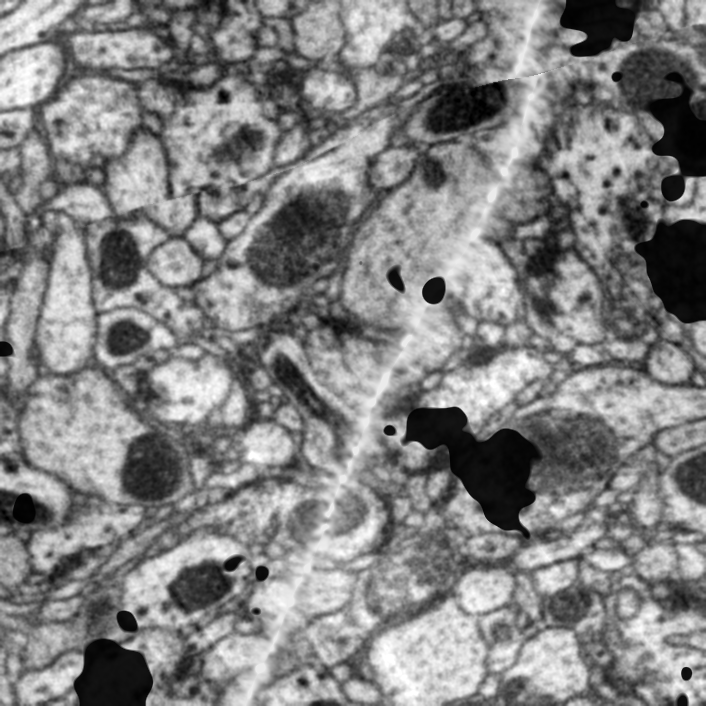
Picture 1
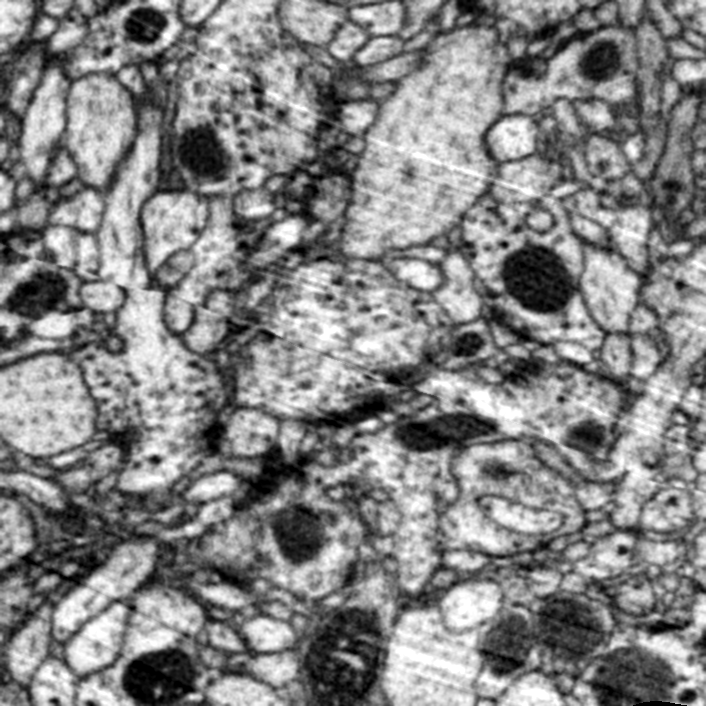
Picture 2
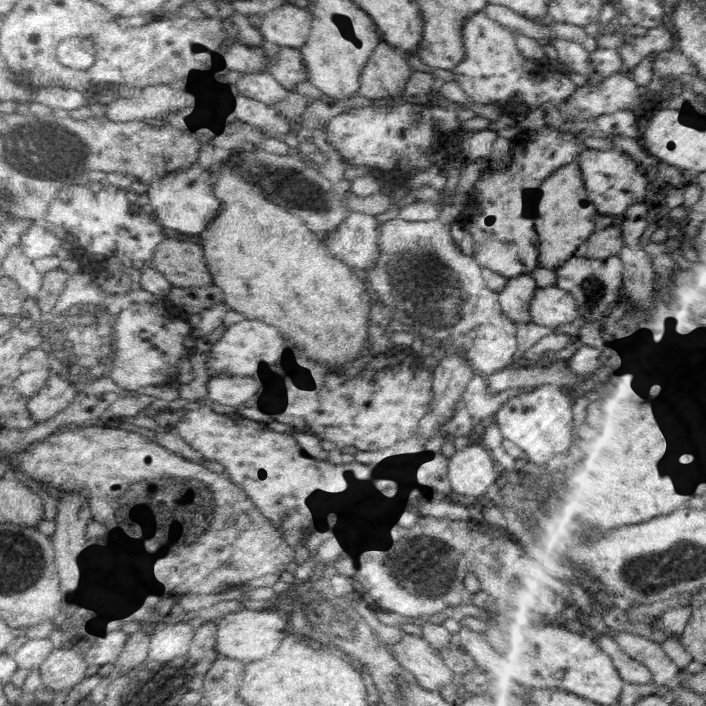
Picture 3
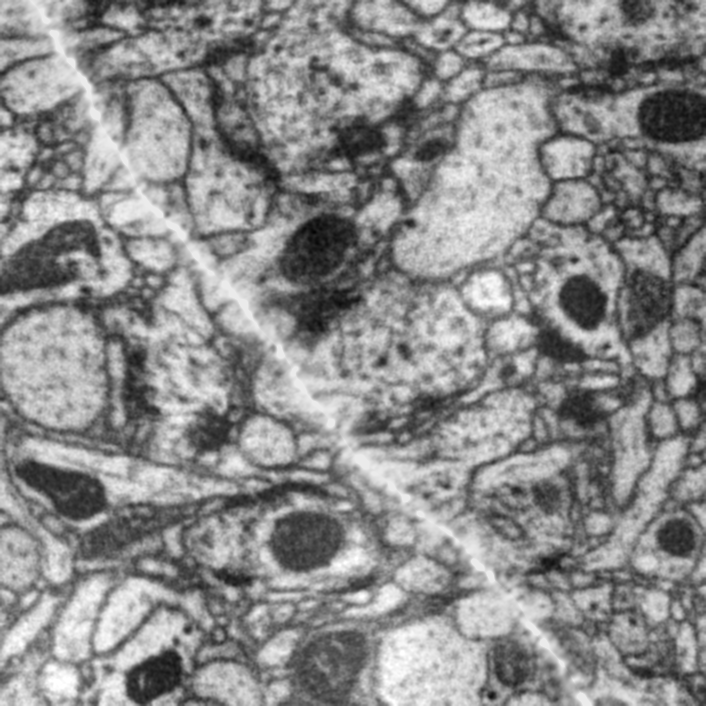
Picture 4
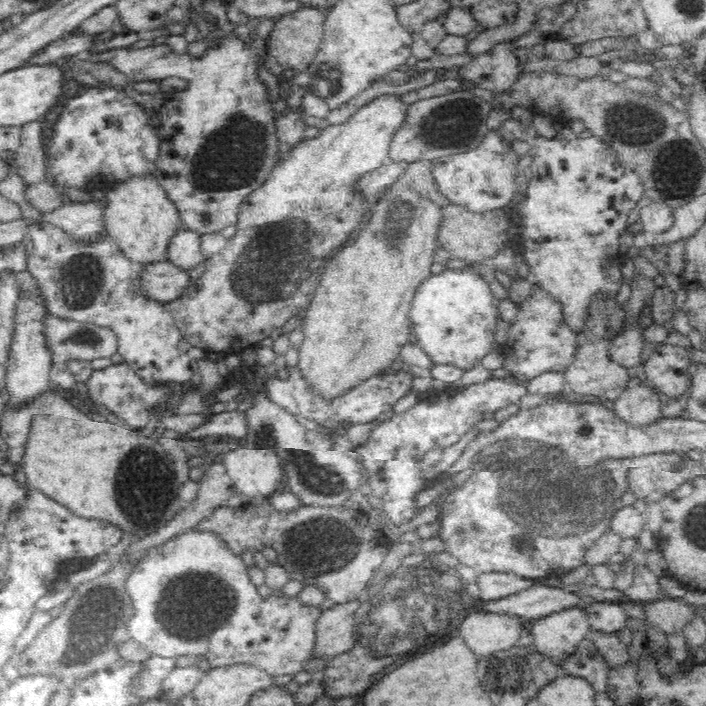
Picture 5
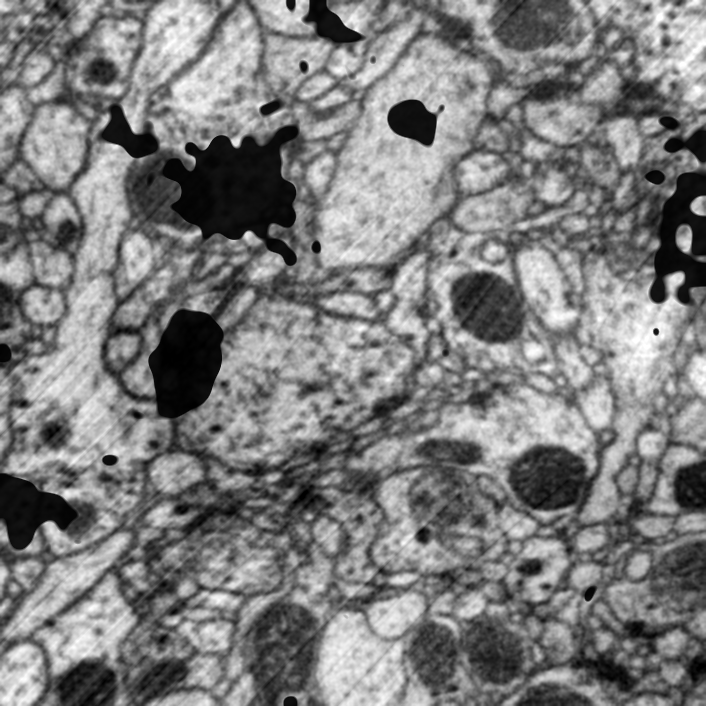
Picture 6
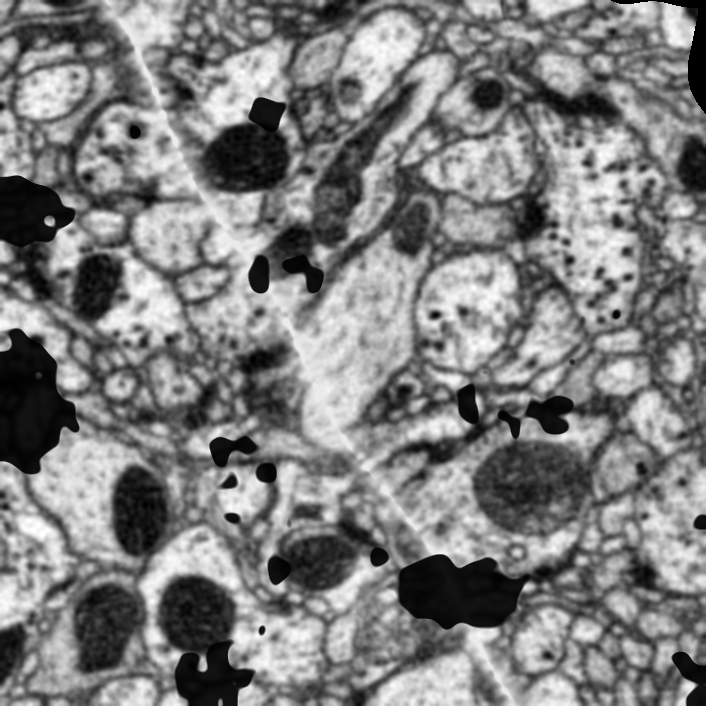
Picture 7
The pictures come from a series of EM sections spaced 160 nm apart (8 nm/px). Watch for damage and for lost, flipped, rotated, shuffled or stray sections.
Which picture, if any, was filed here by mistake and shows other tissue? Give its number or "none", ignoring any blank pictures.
none

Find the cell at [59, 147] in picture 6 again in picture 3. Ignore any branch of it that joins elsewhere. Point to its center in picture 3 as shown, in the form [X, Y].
[563, 219]

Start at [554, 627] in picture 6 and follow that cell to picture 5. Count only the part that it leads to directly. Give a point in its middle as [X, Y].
[668, 616]

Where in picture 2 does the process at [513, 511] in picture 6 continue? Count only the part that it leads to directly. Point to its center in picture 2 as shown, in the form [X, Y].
[592, 496]

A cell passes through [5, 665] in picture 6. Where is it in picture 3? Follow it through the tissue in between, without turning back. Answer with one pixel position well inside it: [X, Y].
[552, 657]

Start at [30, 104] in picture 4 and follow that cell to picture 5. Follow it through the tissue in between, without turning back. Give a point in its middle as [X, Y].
[26, 95]

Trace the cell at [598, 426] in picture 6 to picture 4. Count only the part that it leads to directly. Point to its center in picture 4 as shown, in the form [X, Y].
[681, 382]

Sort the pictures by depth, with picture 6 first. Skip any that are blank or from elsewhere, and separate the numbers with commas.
6, 2, 4, 3, 1, 5, 7

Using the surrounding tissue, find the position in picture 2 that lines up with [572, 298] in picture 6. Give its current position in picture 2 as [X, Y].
[625, 268]

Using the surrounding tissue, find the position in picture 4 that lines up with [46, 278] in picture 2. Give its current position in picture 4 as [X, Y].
[81, 219]

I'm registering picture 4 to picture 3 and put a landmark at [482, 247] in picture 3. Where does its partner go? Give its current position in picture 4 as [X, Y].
[253, 202]

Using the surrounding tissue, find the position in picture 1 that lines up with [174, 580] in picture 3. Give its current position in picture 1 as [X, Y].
[548, 514]

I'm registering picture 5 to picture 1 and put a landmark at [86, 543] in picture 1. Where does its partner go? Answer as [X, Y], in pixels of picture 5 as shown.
[74, 551]

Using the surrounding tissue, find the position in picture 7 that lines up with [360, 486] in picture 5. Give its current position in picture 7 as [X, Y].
[343, 505]

